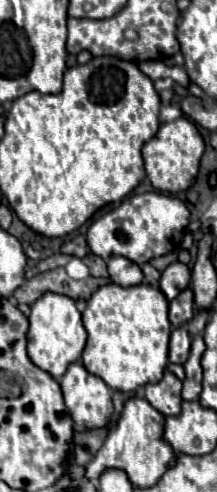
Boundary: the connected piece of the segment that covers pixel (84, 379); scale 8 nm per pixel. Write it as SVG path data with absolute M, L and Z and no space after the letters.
M80 361L72 363L60 379L66 407L76 425L102 427L112 415L112 391L96 375L88 373Z

